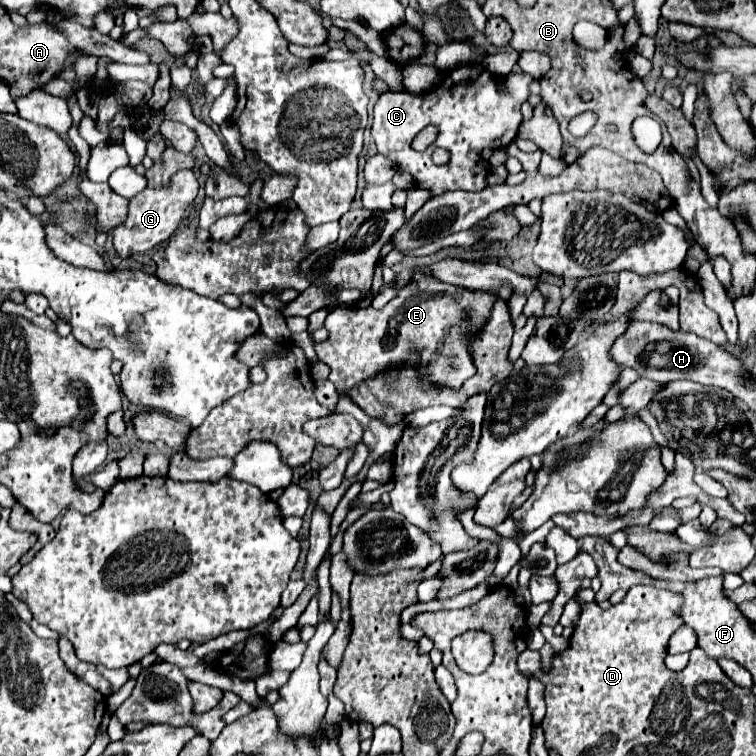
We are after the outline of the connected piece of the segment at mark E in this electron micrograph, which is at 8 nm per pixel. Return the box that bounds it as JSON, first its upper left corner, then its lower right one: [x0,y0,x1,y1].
[314,274,494,390]

